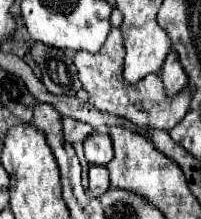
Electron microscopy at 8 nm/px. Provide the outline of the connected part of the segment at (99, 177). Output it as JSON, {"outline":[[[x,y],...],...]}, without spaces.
{"outline":[[[101,165],[89,167],[89,191],[93,197],[101,197],[109,189],[109,171]]]}

